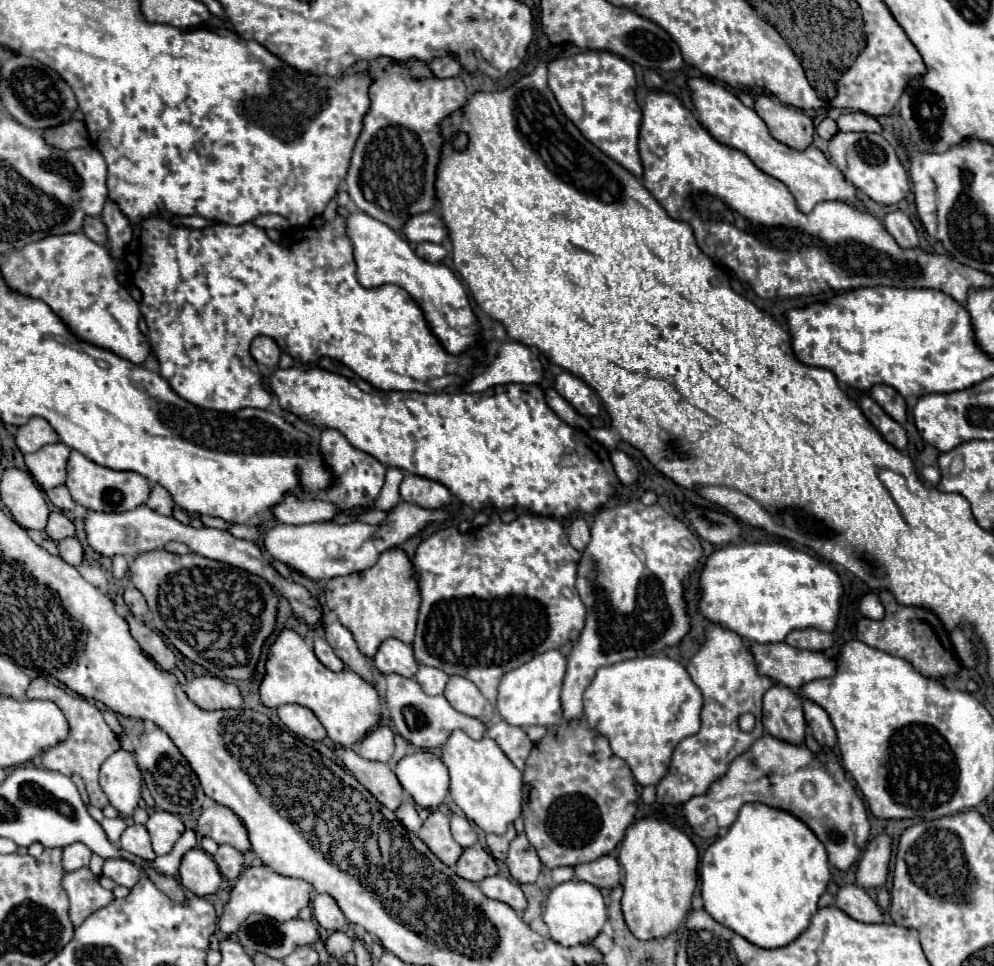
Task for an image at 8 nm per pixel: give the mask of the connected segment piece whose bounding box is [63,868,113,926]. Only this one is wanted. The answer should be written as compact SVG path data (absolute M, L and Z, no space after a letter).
M89 868L67 872L63 876L63 888L69 896L69 916L73 926L79 926L89 914L107 906L113 900L113 894L105 890L97 876Z

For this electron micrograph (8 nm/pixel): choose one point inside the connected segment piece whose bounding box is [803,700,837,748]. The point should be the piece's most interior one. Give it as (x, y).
(816, 717)

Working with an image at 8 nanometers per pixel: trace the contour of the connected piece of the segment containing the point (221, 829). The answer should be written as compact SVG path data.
M213 804L205 808L197 820L195 834L199 838L213 838L217 844L229 844L235 846L241 852L247 852L251 848L249 836L241 820L225 806Z

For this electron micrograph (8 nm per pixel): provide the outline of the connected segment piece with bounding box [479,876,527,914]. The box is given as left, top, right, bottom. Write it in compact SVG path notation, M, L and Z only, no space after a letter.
M491 876L491 878L485 878L479 888L483 890L483 894L487 898L493 898L493 900L499 900L499 902L505 902L507 906L511 906L517 914L523 914L525 908L527 908L527 898L521 890L521 886L517 882L511 882L503 876Z

